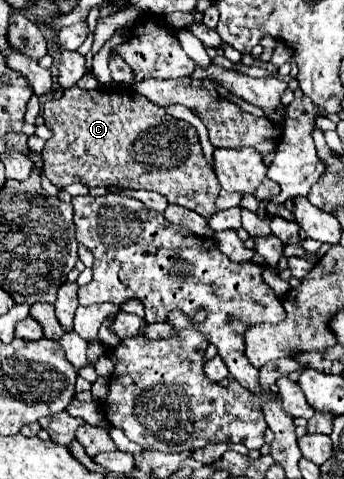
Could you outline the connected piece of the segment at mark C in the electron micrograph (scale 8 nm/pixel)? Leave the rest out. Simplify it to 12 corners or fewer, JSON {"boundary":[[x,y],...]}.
{"boundary":[[145,96],[45,102],[53,186],[153,190],[207,220],[195,128]]}

